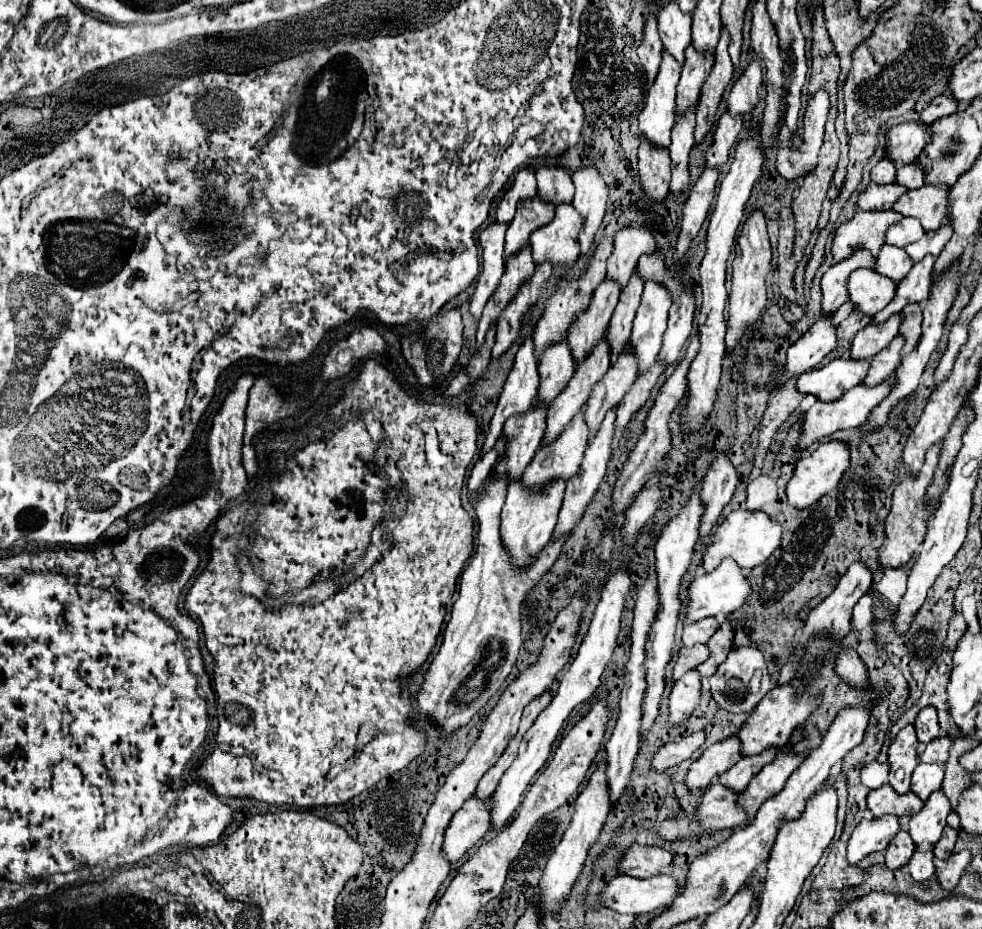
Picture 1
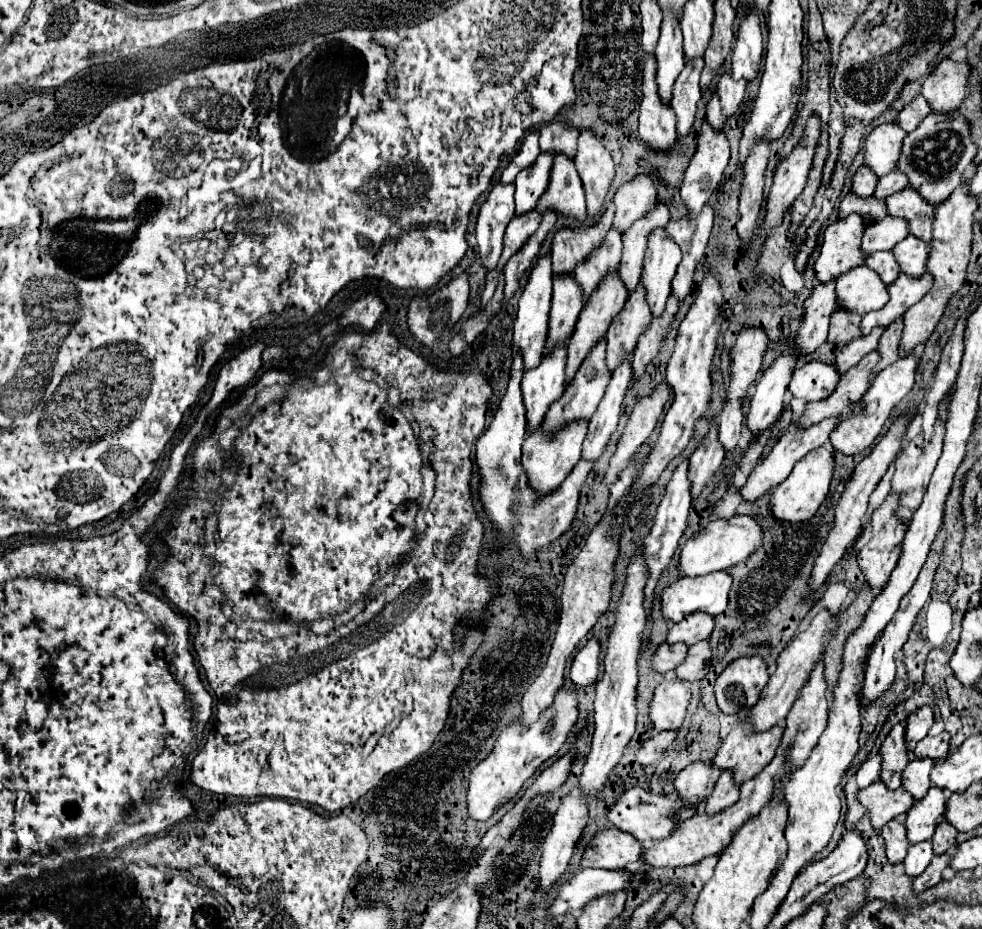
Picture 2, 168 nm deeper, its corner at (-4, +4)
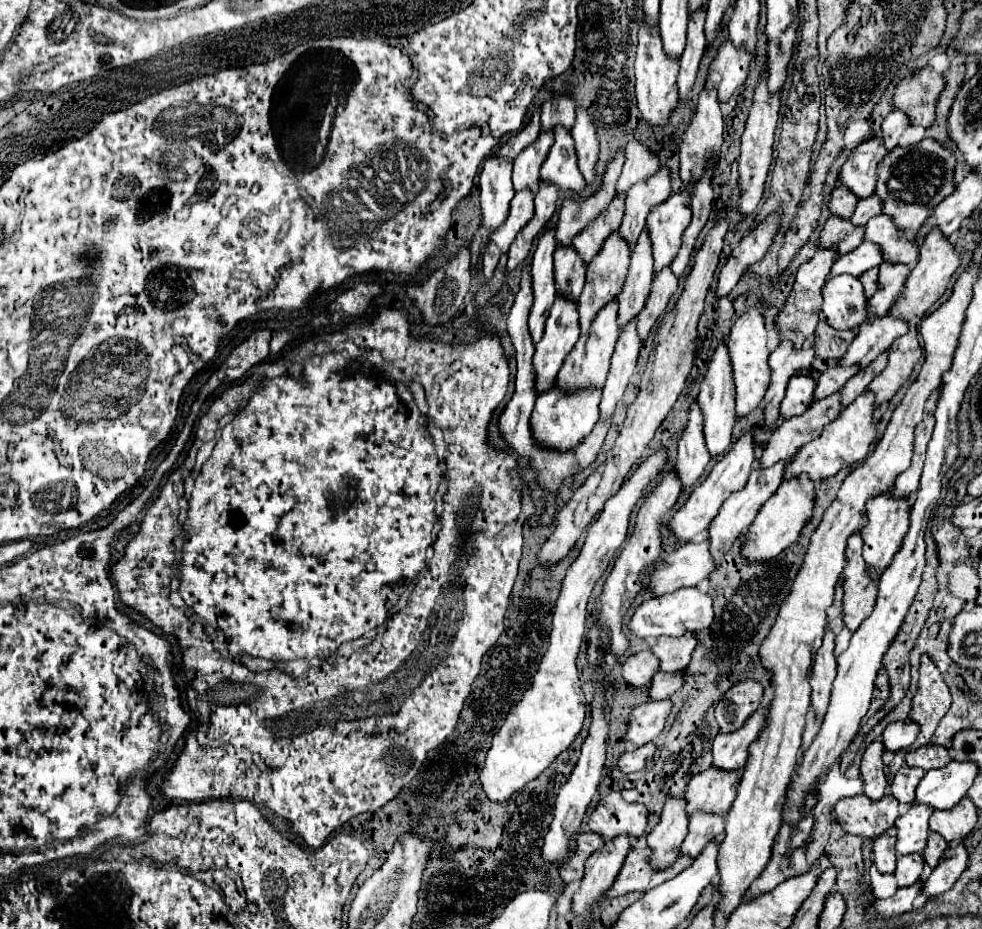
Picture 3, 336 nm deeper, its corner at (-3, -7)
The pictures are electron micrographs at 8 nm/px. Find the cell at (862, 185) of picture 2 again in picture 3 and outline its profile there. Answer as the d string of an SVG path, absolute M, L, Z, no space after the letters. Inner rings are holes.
M835 187L833 195L829 199L829 209L831 209L833 215L851 217L857 201L859 201L859 197L855 193L851 193L847 187Z

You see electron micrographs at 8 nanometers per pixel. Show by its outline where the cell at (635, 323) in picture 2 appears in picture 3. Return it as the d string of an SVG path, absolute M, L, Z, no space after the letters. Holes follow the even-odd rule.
M643 231L643 233L639 235L637 247L635 247L633 253L631 253L631 265L629 265L627 281L625 281L625 285L623 285L623 291L621 291L619 297L617 297L617 303L619 303L619 327L621 327L621 331L623 331L623 327L625 327L631 319L637 319L639 311L643 311L643 307L645 307L645 303L647 303L647 295L651 293L651 279L653 279L651 241L649 241L647 231Z

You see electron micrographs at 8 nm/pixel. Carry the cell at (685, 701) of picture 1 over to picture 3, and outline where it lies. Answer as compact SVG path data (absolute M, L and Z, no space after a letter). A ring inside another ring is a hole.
M647 701L645 705L639 705L631 713L631 725L627 731L627 741L635 747L645 745L649 741L655 741L663 729L665 721L673 709L673 701Z

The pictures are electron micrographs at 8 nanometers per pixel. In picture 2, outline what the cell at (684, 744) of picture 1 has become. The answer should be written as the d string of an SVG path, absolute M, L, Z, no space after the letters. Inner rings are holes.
M660 732L654 738L642 742L638 752L636 752L636 762L642 764L642 766L648 766L648 764L656 762L660 758L660 754L668 748L668 744L672 744L674 738L676 738L674 732Z

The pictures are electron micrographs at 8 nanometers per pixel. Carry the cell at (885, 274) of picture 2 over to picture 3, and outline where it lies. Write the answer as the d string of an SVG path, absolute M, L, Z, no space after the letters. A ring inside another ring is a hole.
M873 267L873 269L869 269L869 271L865 271L861 277L861 283L863 283L863 287L865 287L865 295L867 297L871 297L871 295L875 295L875 291L879 289L879 271Z

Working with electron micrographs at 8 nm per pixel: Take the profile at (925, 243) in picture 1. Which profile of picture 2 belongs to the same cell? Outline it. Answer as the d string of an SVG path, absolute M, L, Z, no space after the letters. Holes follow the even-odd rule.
M906 236L902 242L898 242L892 248L892 254L900 266L900 274L920 278L926 268L926 258L928 258L928 244L922 240L916 240L914 236Z

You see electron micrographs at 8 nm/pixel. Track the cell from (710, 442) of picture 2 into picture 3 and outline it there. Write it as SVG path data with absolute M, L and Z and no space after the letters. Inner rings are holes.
M723 343L715 349L713 359L709 361L709 369L701 383L701 393L697 397L697 403L703 411L703 435L705 435L705 445L709 449L709 455L719 457L727 449L731 449L731 429L735 423L735 391L731 381L731 361L727 355L727 347Z

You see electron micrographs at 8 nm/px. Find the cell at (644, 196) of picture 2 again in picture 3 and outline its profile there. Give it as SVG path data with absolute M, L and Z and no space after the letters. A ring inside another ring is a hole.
M629 141L625 149L623 173L617 181L617 191L623 191L625 195L631 183L639 183L647 179L647 175L655 175L655 171L659 171L659 159L649 153L639 141Z

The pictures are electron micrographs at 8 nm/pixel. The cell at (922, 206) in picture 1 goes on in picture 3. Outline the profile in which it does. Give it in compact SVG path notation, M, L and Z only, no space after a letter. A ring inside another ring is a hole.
M877 215L865 227L865 241L879 243L883 247L885 261L915 267L921 247L921 243L915 243L915 231L899 231L887 215Z

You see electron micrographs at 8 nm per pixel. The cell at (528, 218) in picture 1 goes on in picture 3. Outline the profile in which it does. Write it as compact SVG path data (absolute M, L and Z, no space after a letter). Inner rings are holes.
M541 133L535 143L531 143L513 165L513 187L515 191L521 191L527 187L533 195L539 191L539 171L543 165L543 159L547 159L547 151L551 151L553 133Z

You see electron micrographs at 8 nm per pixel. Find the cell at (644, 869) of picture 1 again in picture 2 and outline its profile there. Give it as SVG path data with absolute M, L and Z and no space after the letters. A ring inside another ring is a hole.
M604 828L586 844L580 864L584 868L618 870L630 862L638 862L640 850L642 844L634 836L628 836L628 832Z

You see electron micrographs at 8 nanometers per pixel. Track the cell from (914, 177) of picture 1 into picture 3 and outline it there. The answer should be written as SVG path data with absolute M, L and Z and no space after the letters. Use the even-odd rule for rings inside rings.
M873 193L871 197L859 199L857 209L855 209L855 213L853 213L851 221L853 221L855 225L865 225L871 217L879 215L879 213L881 213L881 209L883 209L883 201L879 199L879 195L875 195L875 193Z

